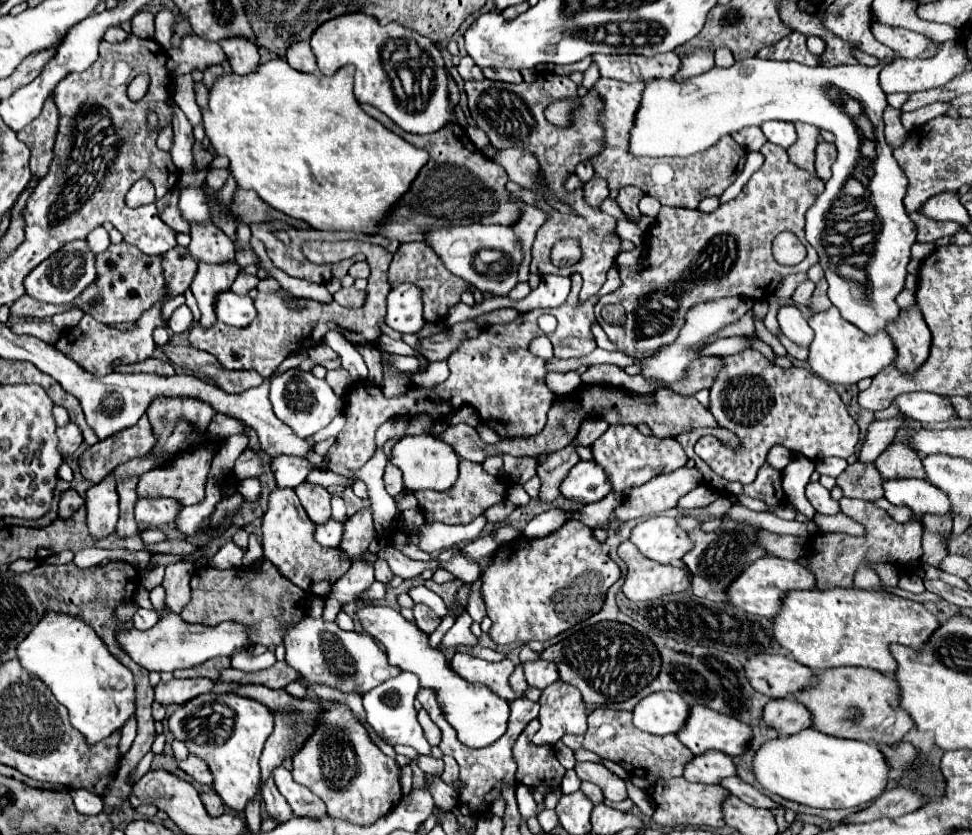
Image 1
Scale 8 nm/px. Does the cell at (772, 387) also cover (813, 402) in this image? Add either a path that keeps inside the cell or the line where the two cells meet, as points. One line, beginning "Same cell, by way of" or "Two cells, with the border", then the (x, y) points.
Same cell, by way of (801, 390), (811, 402)

